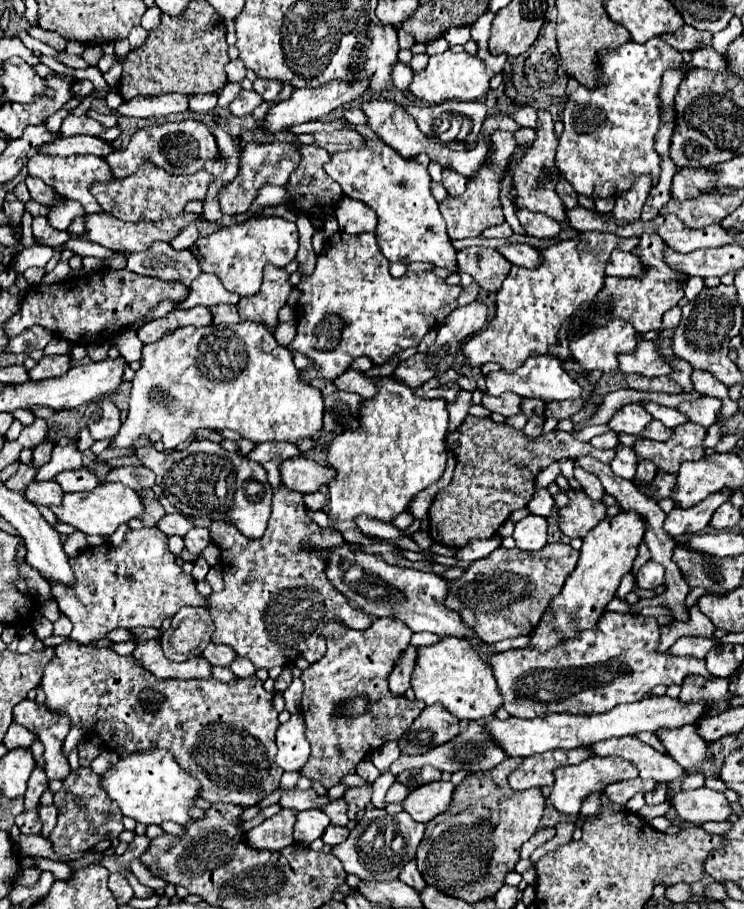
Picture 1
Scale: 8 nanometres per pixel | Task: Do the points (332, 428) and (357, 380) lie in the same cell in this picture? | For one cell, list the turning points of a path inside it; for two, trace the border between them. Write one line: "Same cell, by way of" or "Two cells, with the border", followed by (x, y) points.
Two cells, with the border (334, 382), (334, 385), (338, 389), (341, 389), (342, 391), (357, 393), (358, 395), (361, 395), (365, 400)

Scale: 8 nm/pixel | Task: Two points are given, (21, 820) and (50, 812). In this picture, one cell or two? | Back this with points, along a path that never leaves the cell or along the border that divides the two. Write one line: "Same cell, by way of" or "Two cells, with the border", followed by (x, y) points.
Two cells, with the border (39, 806), (40, 819), (42, 820), (42, 830), (39, 836)

